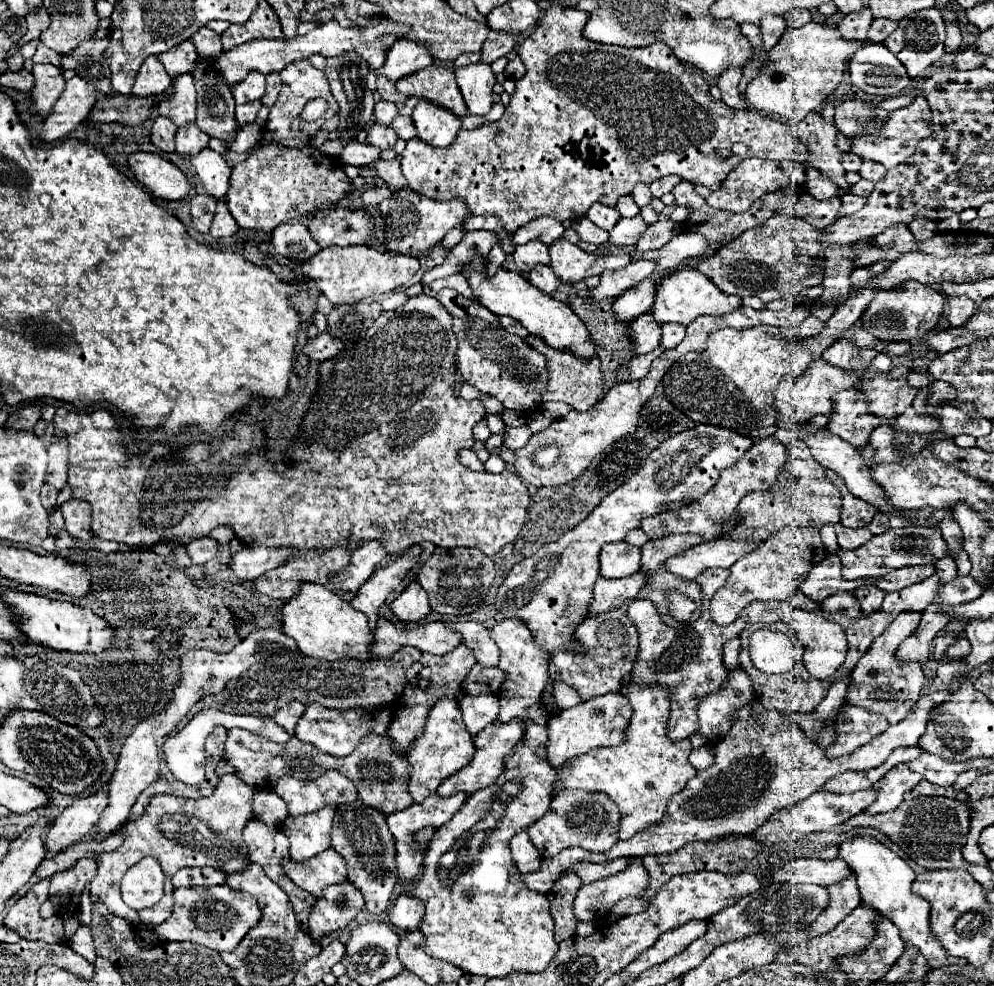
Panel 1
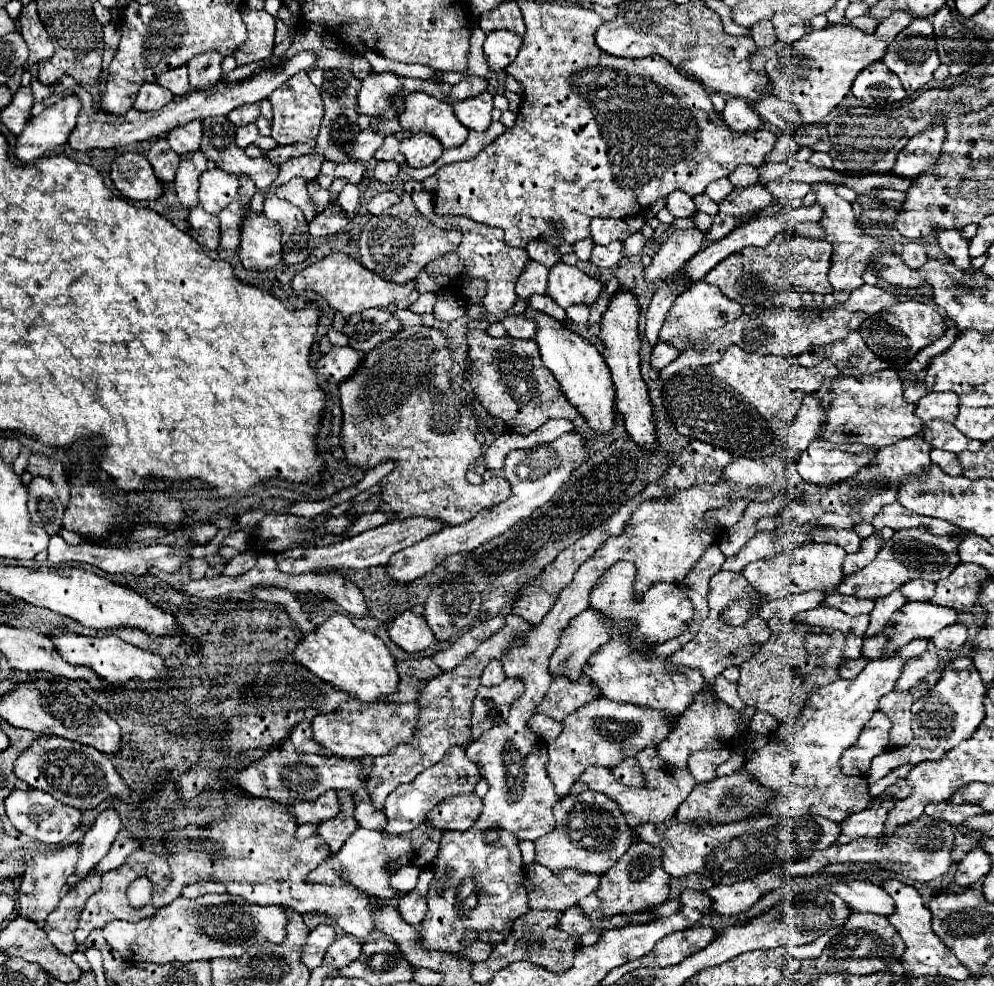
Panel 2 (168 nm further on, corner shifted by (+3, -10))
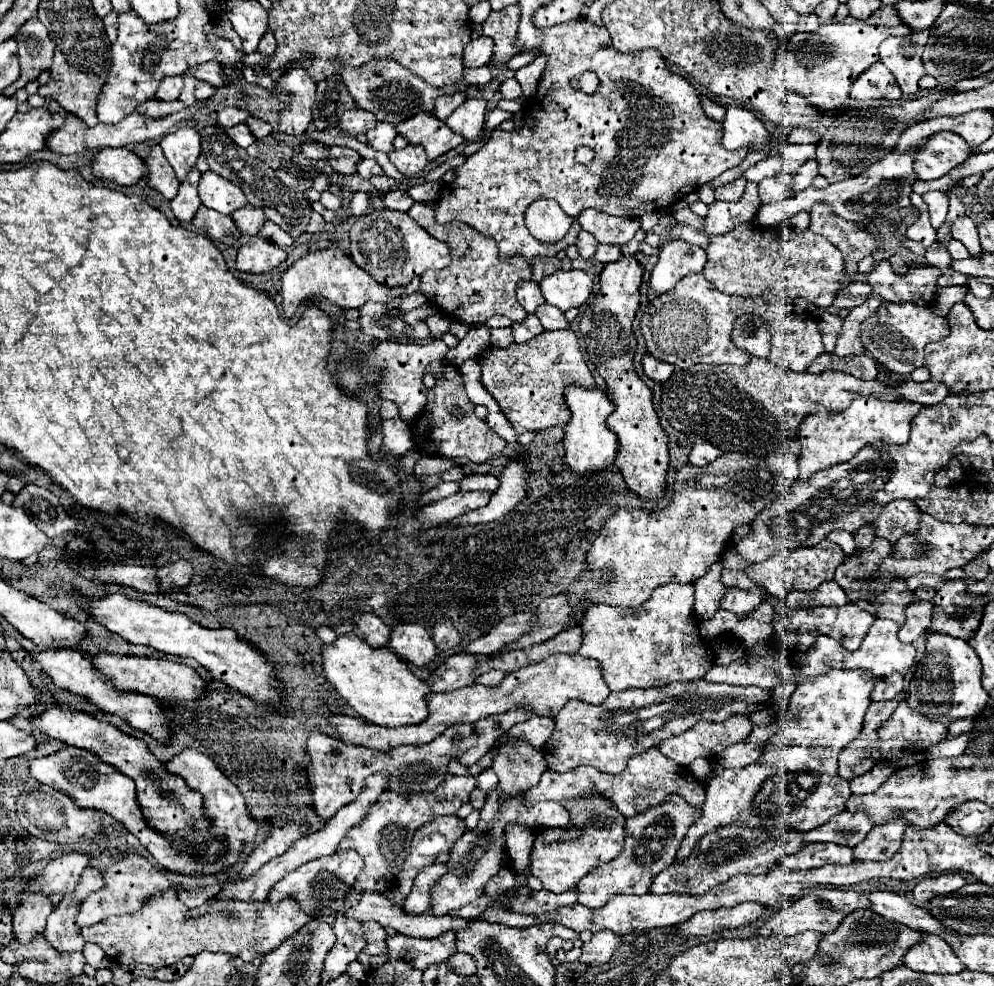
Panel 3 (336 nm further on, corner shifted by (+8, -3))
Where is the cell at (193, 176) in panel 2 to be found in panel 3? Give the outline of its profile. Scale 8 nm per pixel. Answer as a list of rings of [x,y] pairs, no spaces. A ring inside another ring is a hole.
[[[193,168],[187,174],[187,178],[181,182],[177,196],[171,200],[171,210],[173,210],[175,218],[181,222],[191,222],[191,218],[195,216],[195,210],[201,206],[199,194],[197,194],[199,176],[201,176],[201,172],[197,168]]]

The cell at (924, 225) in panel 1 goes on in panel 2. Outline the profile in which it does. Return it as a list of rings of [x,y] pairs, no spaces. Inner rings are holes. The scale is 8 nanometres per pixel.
[[[908,241],[902,245],[902,253],[900,257],[904,259],[904,263],[910,267],[910,269],[920,269],[926,261],[926,251],[924,251],[924,245],[920,243],[914,243],[914,241]]]

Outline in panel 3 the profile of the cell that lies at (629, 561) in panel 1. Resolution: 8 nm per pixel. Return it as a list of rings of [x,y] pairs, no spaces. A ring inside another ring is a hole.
[[[693,584],[657,586],[647,604],[635,610],[615,608],[607,604],[591,604],[579,624],[583,630],[583,644],[577,652],[585,658],[593,658],[599,662],[603,680],[611,692],[621,692],[629,688],[659,688],[671,682],[699,680],[713,666],[713,652],[709,654],[709,646],[699,636],[699,628],[689,620],[691,610],[693,610]]]

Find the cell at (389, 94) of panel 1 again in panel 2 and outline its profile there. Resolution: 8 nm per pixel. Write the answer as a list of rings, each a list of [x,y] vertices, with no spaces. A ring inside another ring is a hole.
[[[378,119],[378,131],[384,137],[388,137],[388,135],[394,135],[394,133],[402,131],[402,127],[400,127],[398,119]]]

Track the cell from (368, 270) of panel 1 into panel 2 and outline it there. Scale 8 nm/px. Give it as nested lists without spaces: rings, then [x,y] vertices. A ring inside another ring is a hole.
[[[334,253],[334,255],[328,255],[328,257],[320,259],[310,269],[298,273],[294,277],[294,285],[298,287],[296,289],[298,295],[304,293],[304,291],[320,293],[330,303],[330,307],[334,307],[336,311],[340,311],[344,317],[350,317],[352,313],[360,313],[360,311],[370,309],[370,307],[384,309],[384,307],[390,307],[396,301],[406,299],[414,291],[416,281],[410,281],[410,283],[404,283],[404,285],[388,283],[386,279],[382,279],[382,277],[374,275],[372,271],[364,269],[350,255],[346,255],[346,253]]]

